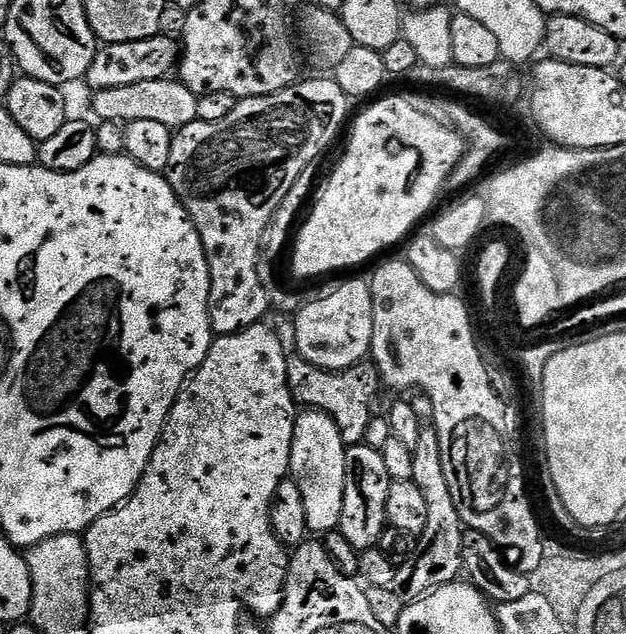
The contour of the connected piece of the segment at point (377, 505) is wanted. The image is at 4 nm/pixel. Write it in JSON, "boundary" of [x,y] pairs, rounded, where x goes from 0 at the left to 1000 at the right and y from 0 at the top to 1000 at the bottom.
{"boundary":[[[577,699],[556,710],[559,757],[553,768],[553,793],[540,839],[562,858],[570,869],[591,866],[609,858],[607,845],[621,826],[620,789],[629,763],[617,740],[612,713]]]}

